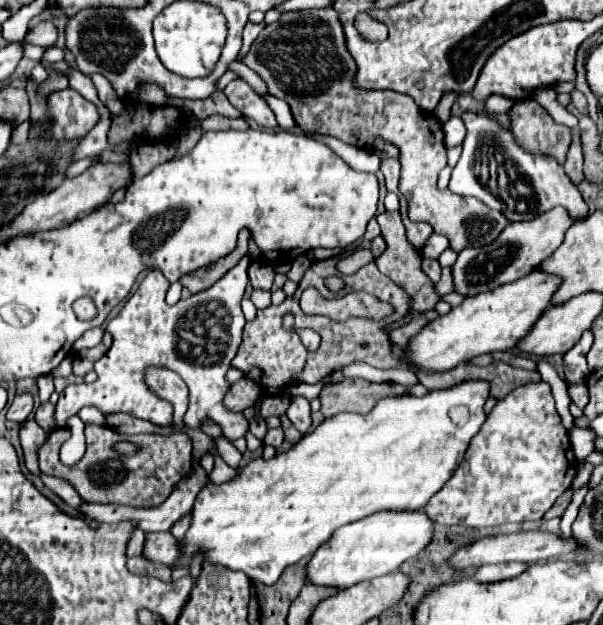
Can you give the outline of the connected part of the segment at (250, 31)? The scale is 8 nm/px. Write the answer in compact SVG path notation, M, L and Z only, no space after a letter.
M252 21L246 23L246 27L244 27L244 45L242 45L240 55L244 55L244 51L252 45L252 41L254 41L256 35L264 29L264 25L266 25L266 23L252 23Z

